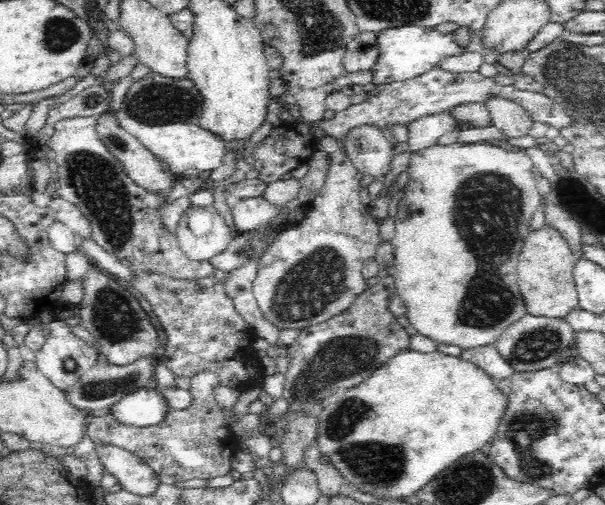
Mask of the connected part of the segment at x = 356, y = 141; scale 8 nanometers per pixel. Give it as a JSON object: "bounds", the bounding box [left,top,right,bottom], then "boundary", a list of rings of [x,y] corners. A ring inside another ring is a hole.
{"bounds":[343,126,395,181],"boundary":[[[362,126],[354,128],[343,142],[347,155],[362,174],[382,181],[390,172],[395,151],[379,128]]]}

